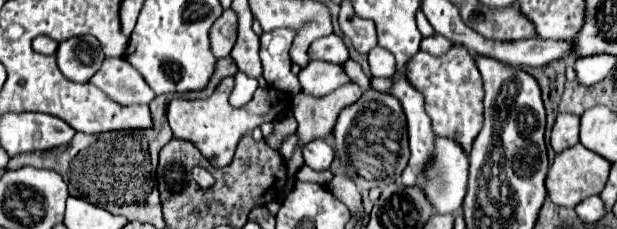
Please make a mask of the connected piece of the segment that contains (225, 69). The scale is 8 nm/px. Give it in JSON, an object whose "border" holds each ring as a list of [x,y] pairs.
{"border":[[[232,58],[218,59],[216,63],[216,72],[214,72],[214,76],[210,78],[208,86],[206,86],[202,92],[186,92],[186,94],[176,94],[176,96],[184,96],[184,98],[208,98],[208,96],[216,90],[216,86],[220,84],[222,78],[234,76],[236,72],[238,72],[238,68],[236,68],[236,64],[234,64]]]}

